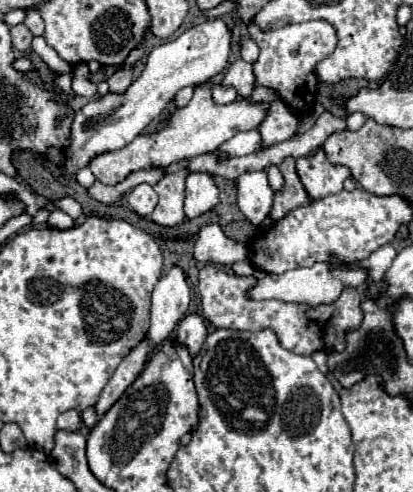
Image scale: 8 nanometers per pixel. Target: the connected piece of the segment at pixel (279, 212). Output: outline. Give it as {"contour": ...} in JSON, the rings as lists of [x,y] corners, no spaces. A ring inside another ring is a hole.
{"contour":[[[287,157],[279,165],[279,169],[285,177],[285,187],[283,187],[283,191],[275,193],[275,203],[273,203],[273,209],[269,213],[269,217],[273,217],[275,221],[283,219],[289,211],[293,211],[297,207],[303,207],[303,205],[309,205],[313,201],[311,197],[307,197],[307,191],[303,189],[303,183],[299,181],[293,157]]]}

